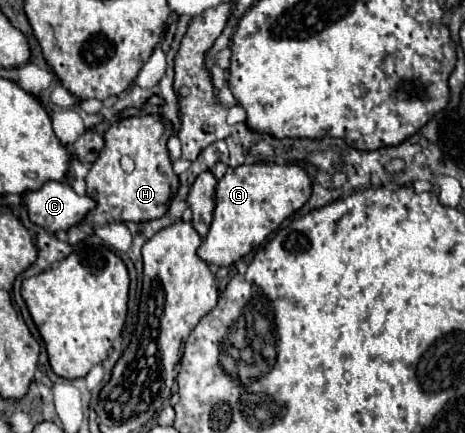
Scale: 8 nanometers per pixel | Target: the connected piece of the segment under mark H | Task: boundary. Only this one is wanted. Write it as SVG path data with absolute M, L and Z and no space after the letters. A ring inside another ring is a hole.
M151 114L125 118L105 132L105 146L85 178L87 194L97 200L95 210L85 216L85 224L99 228L109 222L145 222L167 214L169 202L179 190L179 178L173 172L167 150L171 132L173 128L165 118ZM123 154L131 156L135 162L135 170L131 174L119 166Z

